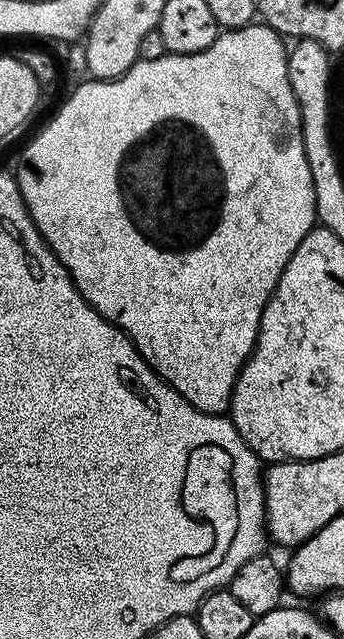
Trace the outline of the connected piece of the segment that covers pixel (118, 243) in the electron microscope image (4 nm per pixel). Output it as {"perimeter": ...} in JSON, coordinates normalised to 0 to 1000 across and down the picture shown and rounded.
{"perimeter":[[[730,38],[701,41],[695,47],[660,47],[637,52],[634,59],[613,72],[567,85],[497,85],[485,81],[465,94],[430,94],[427,97],[404,94],[392,97],[390,105],[372,114],[358,116],[352,122],[259,125],[262,128],[221,136],[206,144],[203,155],[160,175],[157,186],[78,225],[76,249],[67,250],[64,261],[47,266],[52,293],[70,307],[70,319],[93,338],[116,369],[140,380],[145,393],[174,407],[174,413],[186,413],[186,419],[209,432],[209,438],[221,444],[221,451],[244,463],[244,469],[270,485],[291,488],[291,495],[302,495],[302,501],[314,501],[331,510],[346,510],[372,524],[384,532],[384,538],[407,551],[413,562],[448,577],[448,584],[459,590],[474,592],[512,613],[523,613],[523,620],[535,620],[535,626],[547,626],[547,632],[558,632],[596,648],[654,649],[666,643],[669,621],[680,618],[680,603],[692,593],[692,585],[701,582],[703,573],[727,560],[750,531],[762,485],[779,476],[785,465],[797,462],[797,452],[837,413],[837,407],[849,407],[849,394],[860,394],[872,376],[884,376],[884,369],[895,369],[895,363],[916,358],[919,354],[924,333],[919,332],[919,300],[907,288],[907,263],[895,263],[895,244],[878,218],[872,169],[866,167],[860,150],[849,144],[849,131],[837,125],[834,83],[837,72],[826,64],[823,55],[808,53],[788,41]]]}

